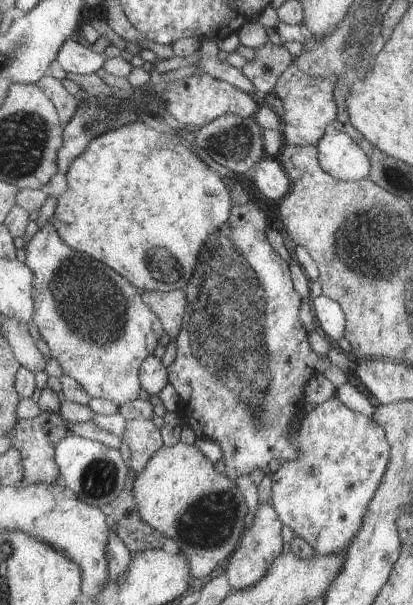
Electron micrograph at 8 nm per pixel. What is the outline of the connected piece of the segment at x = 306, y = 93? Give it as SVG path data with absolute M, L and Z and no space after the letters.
M295 59L283 71L274 86L273 93L280 98L286 110L281 117L281 134L286 146L315 146L338 115L333 91L338 87L338 78L317 78L306 75L298 69Z

